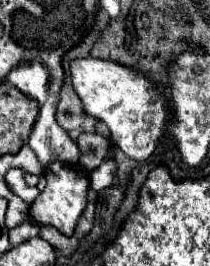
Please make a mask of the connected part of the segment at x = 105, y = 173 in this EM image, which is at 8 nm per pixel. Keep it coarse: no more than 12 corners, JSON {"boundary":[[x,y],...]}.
{"boundary":[[106,157],[90,174],[96,193],[112,185],[116,163]]}

